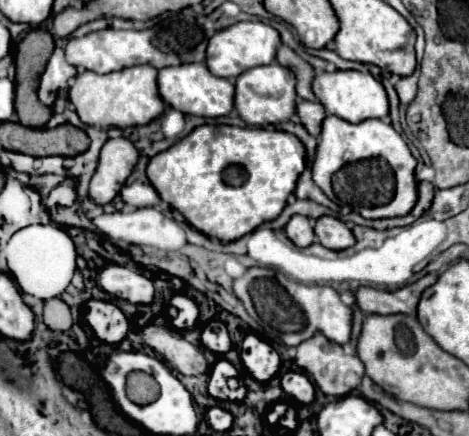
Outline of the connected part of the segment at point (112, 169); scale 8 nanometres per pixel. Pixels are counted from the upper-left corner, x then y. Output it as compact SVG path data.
M118 137L108 139L100 151L96 173L90 181L90 197L98 205L110 203L138 161L138 151L132 141Z

